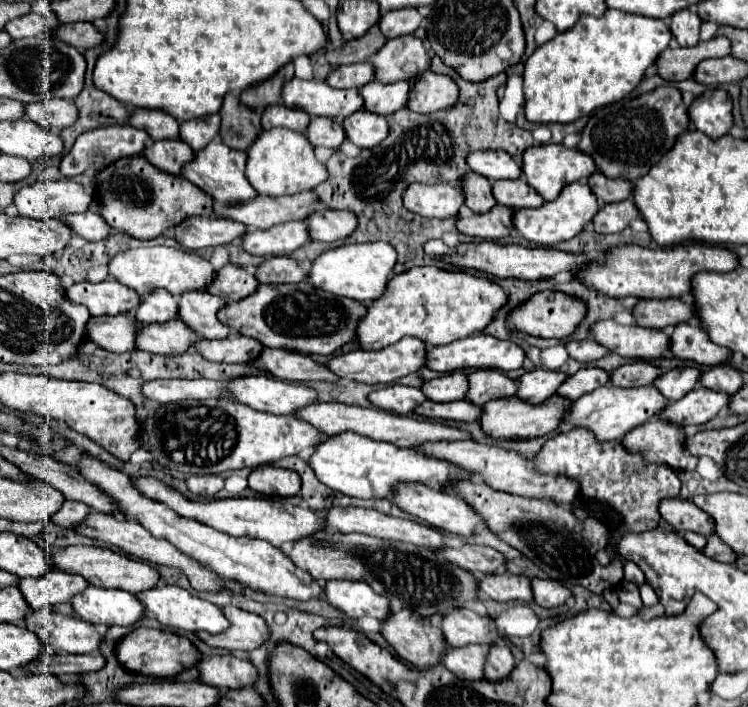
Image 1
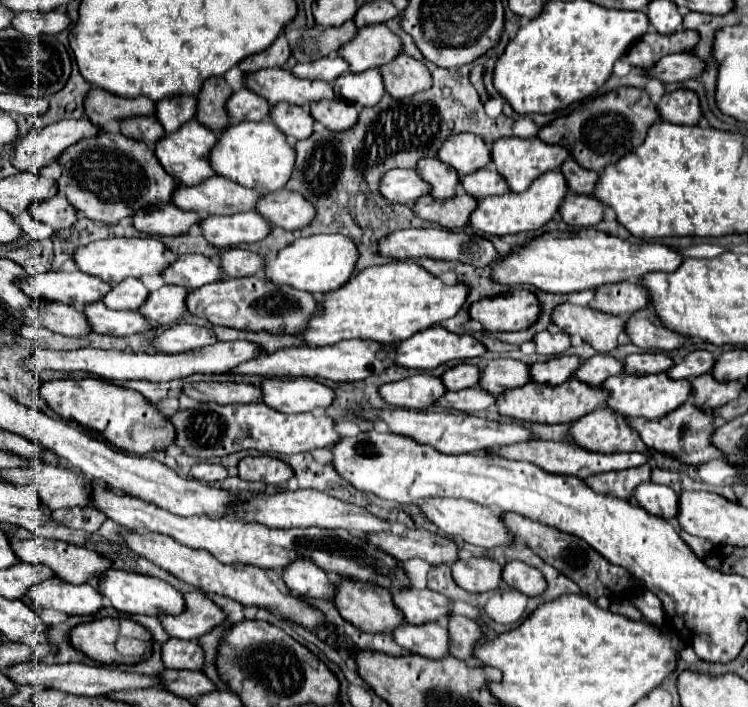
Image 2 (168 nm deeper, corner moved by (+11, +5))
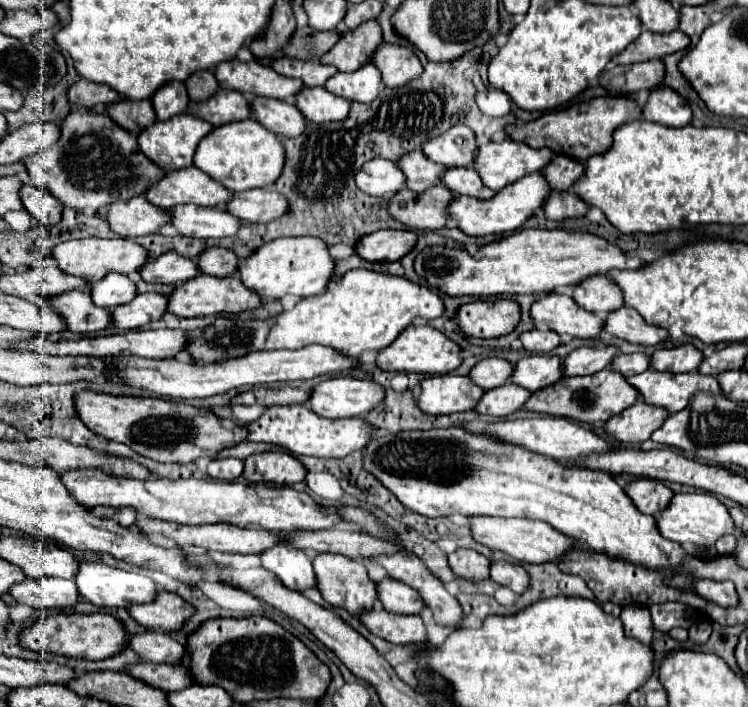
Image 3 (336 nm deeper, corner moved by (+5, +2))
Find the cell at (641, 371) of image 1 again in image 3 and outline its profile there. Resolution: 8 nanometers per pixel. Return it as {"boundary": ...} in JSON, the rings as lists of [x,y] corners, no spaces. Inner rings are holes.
{"boundary":[[[676,346],[656,350],[650,358],[650,368],[658,372],[694,372],[702,360],[700,350],[694,346]]]}

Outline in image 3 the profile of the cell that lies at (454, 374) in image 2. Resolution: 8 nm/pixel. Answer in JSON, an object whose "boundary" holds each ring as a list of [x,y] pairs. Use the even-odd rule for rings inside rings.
{"boundary":[[[484,358],[480,360],[472,370],[470,370],[470,380],[484,388],[484,390],[490,390],[490,388],[498,388],[502,384],[508,382],[510,374],[512,374],[512,364],[506,362],[506,360],[500,360],[500,358]]]}

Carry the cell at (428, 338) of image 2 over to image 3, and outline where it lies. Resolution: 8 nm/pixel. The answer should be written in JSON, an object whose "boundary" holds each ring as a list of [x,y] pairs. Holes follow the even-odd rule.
{"boundary":[[[426,324],[426,326],[408,328],[406,332],[402,332],[402,336],[398,336],[398,340],[394,340],[394,344],[380,350],[380,354],[376,358],[376,364],[382,370],[394,370],[394,372],[448,374],[462,364],[462,354],[460,352],[462,352],[462,348],[454,340],[450,340],[440,330]]]}

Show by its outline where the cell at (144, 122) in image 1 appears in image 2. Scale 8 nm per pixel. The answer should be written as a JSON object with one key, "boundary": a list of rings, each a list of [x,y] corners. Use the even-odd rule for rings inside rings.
{"boundary":[[[92,87],[84,99],[84,111],[94,125],[104,127],[110,119],[124,119],[132,115],[154,115],[154,101],[148,97],[116,97],[104,89]]]}

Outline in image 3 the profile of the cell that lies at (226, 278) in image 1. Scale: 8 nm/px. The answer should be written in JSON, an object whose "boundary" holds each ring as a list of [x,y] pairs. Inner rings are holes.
{"boundary":[[[166,252],[154,260],[150,260],[146,264],[146,268],[142,268],[140,276],[146,282],[158,282],[158,284],[184,284],[186,280],[192,280],[196,276],[200,276],[200,266],[186,258],[180,256],[176,252]]]}

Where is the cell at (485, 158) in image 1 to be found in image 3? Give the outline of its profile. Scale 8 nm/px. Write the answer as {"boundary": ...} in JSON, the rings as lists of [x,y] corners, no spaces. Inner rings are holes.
{"boundary":[[[454,126],[450,132],[438,136],[438,140],[428,140],[422,150],[430,160],[446,168],[466,168],[474,164],[478,144],[468,126]]]}

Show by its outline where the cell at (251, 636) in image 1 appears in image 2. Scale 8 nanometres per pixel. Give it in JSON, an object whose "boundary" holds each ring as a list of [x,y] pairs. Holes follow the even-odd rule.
{"boundary":[[[190,591],[184,593],[184,613],[158,619],[170,637],[192,641],[208,633],[214,625],[220,625],[224,617],[224,611],[214,605],[202,591]]]}

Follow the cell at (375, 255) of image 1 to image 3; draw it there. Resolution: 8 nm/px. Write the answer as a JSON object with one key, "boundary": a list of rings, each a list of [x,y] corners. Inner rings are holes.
{"boundary":[[[300,236],[300,238],[282,238],[274,240],[270,244],[264,244],[264,248],[258,248],[254,256],[248,256],[238,270],[240,280],[256,290],[262,298],[268,300],[280,300],[286,294],[294,294],[300,298],[324,294],[328,290],[328,284],[334,278],[336,262],[328,252],[328,244],[324,240],[318,240],[314,236]]]}

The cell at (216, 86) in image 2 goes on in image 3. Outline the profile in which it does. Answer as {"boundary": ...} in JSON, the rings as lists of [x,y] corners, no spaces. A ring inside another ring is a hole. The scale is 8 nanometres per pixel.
{"boundary":[[[194,72],[194,76],[186,80],[186,88],[192,102],[204,102],[210,96],[214,96],[220,86],[212,72]]]}

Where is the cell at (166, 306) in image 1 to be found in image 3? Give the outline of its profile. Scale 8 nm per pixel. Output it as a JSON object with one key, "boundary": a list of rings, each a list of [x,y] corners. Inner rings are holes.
{"boundary":[[[112,272],[110,276],[106,276],[106,280],[92,284],[90,296],[94,304],[112,310],[116,306],[132,302],[138,296],[138,292],[136,292],[136,284],[128,276],[118,276]]]}

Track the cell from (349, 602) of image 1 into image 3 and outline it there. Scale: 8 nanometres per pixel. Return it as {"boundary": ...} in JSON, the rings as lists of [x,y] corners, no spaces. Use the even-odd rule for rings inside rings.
{"boundary":[[[276,544],[276,548],[268,548],[266,552],[262,552],[260,560],[262,566],[276,574],[280,582],[290,590],[306,592],[318,586],[312,560],[300,548]]]}

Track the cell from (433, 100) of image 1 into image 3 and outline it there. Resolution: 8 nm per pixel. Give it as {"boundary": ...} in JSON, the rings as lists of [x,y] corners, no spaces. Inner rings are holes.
{"boundary":[[[382,44],[374,54],[372,64],[382,72],[382,82],[388,88],[400,88],[424,72],[418,56],[410,48],[396,44]]]}

